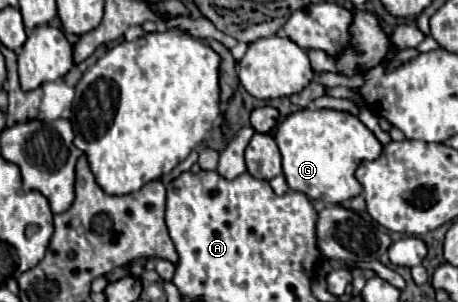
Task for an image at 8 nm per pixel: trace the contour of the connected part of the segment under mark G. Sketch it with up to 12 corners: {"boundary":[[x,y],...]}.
{"boundary":[[299,109],[277,129],[293,191],[363,193],[355,171],[381,143],[351,113]]}

